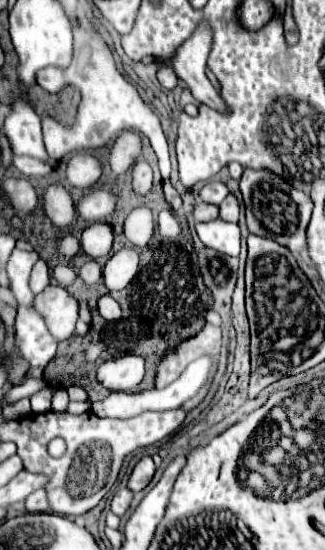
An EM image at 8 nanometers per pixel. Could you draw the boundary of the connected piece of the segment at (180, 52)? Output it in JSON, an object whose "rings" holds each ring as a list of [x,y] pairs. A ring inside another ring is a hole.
{"rings":[[[199,23],[197,31],[177,49],[175,57],[167,61],[171,61],[175,73],[179,75],[179,79],[187,83],[189,91],[199,103],[205,103],[217,109],[219,113],[229,113],[227,103],[221,101],[219,91],[213,89],[213,85],[205,75],[211,43],[213,43],[213,33],[209,23]]]}

